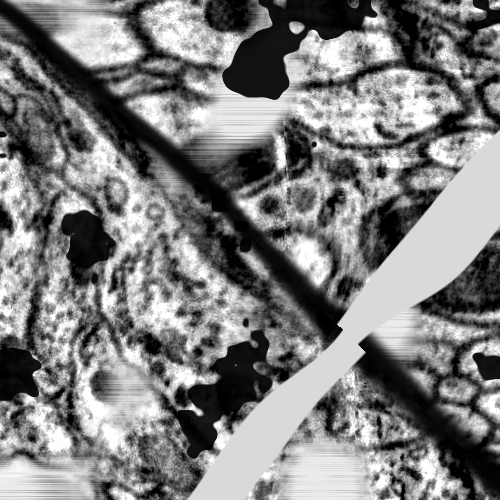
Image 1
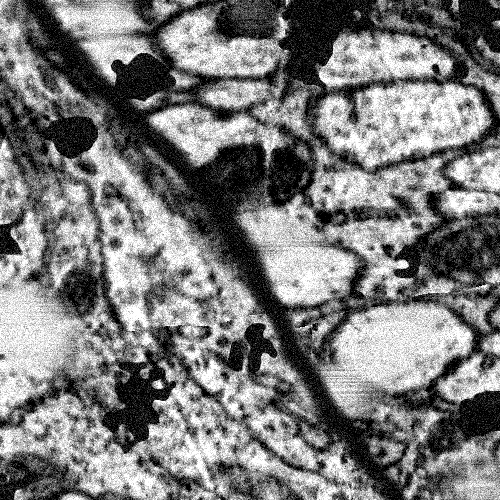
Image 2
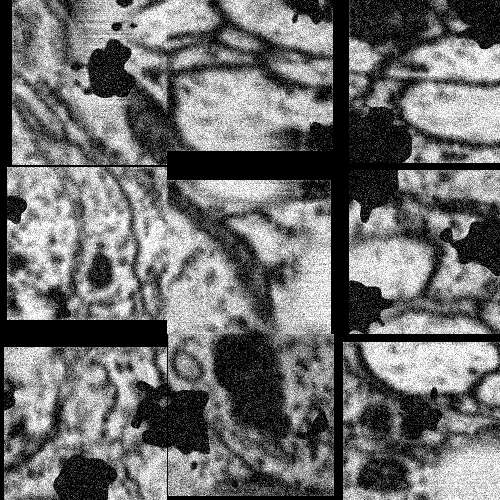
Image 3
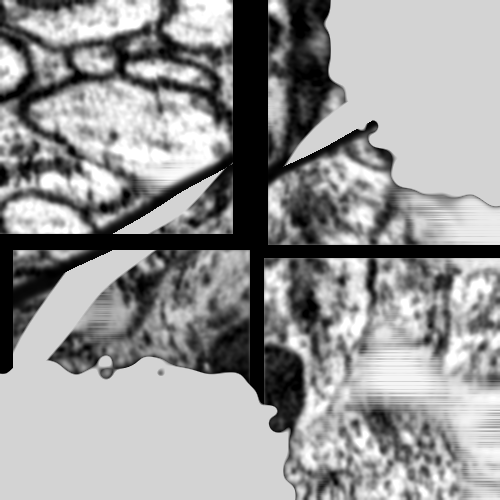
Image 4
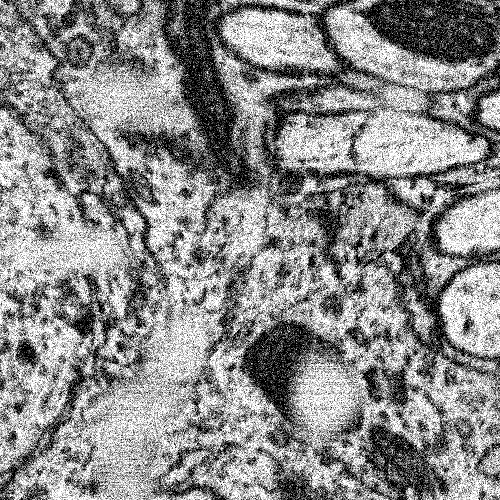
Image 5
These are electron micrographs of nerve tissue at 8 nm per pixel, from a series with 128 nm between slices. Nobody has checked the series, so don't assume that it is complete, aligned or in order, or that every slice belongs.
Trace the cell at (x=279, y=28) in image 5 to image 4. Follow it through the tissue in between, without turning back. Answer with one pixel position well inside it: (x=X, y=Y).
(x=207, y=20)

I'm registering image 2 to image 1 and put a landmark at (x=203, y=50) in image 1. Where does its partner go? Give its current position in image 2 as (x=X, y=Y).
(x=192, y=63)

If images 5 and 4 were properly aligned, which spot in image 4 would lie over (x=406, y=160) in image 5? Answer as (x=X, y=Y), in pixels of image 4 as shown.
(x=70, y=133)

